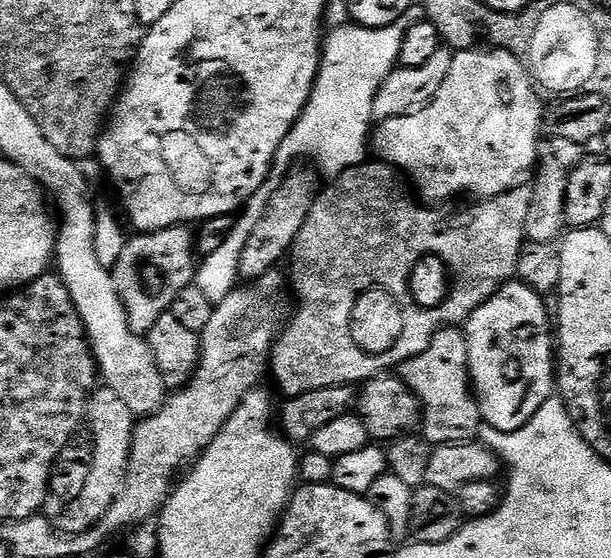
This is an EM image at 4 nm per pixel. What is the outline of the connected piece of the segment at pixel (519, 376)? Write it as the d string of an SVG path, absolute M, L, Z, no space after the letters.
M520 280L509 282L506 286L501 287L495 296L491 296L491 300L487 300L465 323L463 329L465 331L465 339L467 340L467 352L469 353L469 376L473 383L473 393L477 396L477 403L481 409L481 417L484 425L491 430L499 432L515 432L519 428L523 428L530 420L531 416L535 416L535 412L539 412L539 408L543 408L543 404L555 394L555 338L551 333L551 314L545 311L546 299L542 295L537 294L531 287L526 286Z

